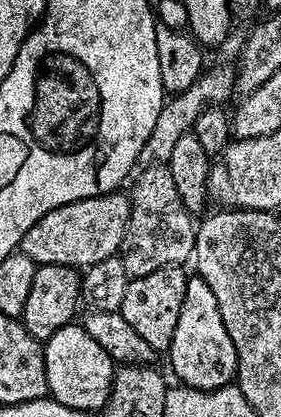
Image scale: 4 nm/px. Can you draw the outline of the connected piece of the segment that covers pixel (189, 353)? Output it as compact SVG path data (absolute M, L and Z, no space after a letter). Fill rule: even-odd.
M198 275L187 278L185 299L177 319L177 331L173 331L169 356L172 371L188 389L220 389L232 384L239 372L237 351L233 347L233 339L229 339L229 331L225 331L221 307L217 307L217 298L209 283Z

